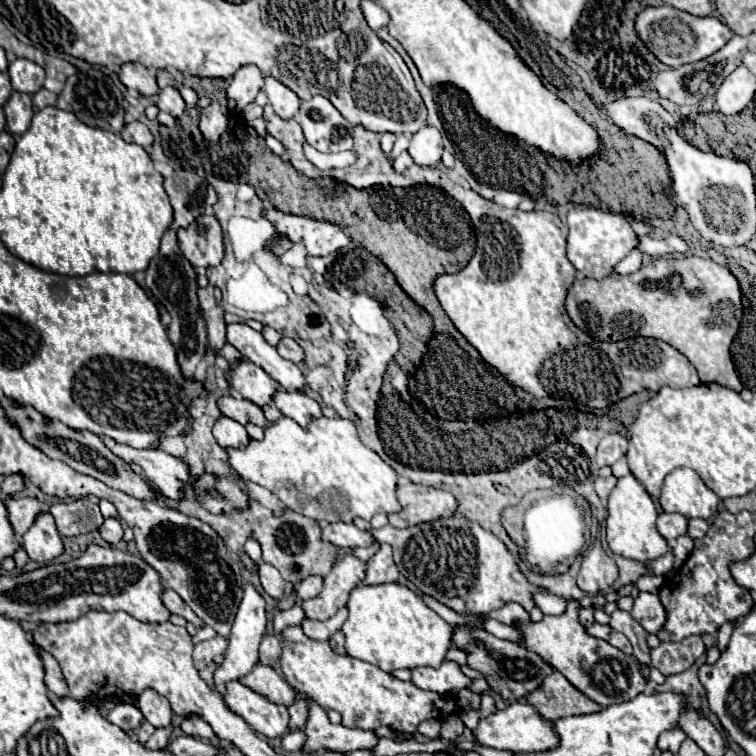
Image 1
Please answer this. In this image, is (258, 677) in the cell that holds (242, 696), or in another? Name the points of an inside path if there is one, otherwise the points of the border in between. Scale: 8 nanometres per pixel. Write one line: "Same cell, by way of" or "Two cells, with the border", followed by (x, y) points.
Two cells, with the border (240, 680), (243, 685), (253, 689), (255, 693), (259, 693), (265, 699), (288, 708)

